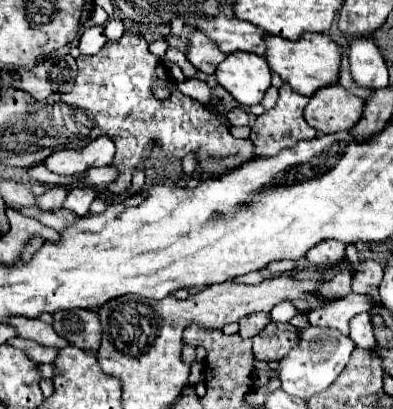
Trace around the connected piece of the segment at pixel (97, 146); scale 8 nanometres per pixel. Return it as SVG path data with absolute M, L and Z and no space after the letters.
M99 136L79 150L63 148L63 150L53 152L45 160L45 166L51 172L69 176L69 174L81 174L93 166L111 166L113 156L115 156L115 148L111 144L111 138Z

